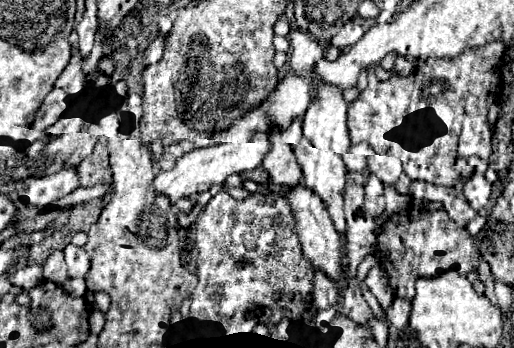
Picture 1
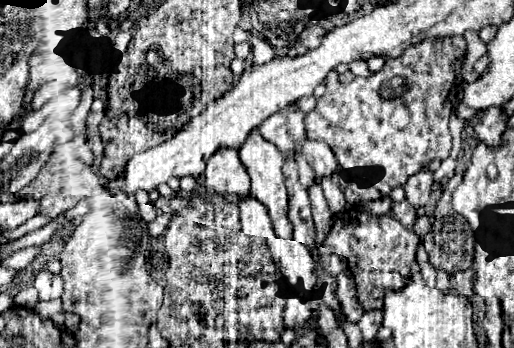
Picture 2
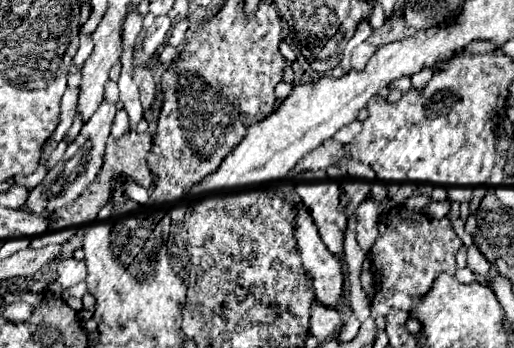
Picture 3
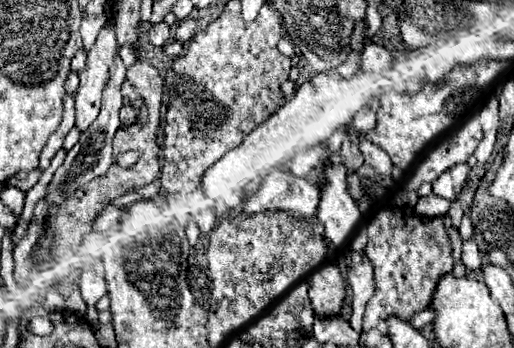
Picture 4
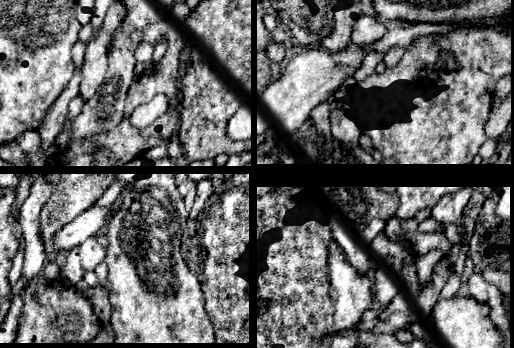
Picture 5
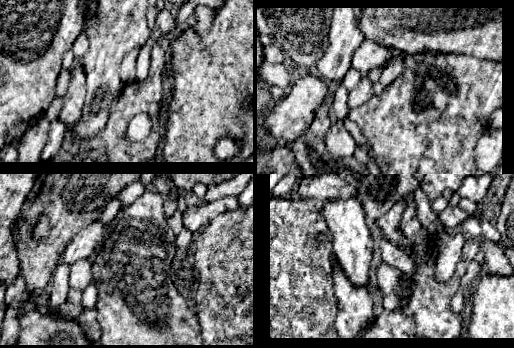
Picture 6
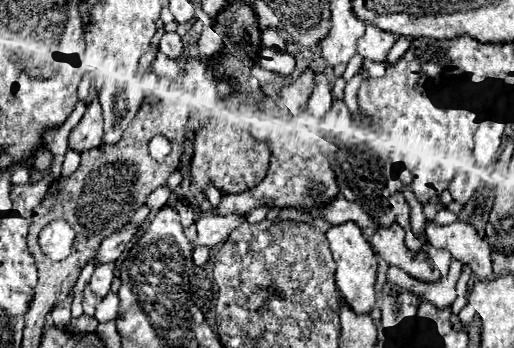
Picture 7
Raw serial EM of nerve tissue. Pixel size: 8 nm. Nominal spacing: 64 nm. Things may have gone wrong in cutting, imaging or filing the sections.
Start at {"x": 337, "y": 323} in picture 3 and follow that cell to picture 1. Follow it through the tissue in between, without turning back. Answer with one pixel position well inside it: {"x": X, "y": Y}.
{"x": 325, "y": 293}

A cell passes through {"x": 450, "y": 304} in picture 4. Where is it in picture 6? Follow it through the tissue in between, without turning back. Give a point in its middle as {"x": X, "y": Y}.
{"x": 505, "y": 313}

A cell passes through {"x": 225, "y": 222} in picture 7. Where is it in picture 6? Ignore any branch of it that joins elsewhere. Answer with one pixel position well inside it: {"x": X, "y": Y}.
{"x": 196, "y": 218}

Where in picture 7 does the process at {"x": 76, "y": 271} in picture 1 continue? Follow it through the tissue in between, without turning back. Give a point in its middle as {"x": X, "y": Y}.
{"x": 103, "y": 278}

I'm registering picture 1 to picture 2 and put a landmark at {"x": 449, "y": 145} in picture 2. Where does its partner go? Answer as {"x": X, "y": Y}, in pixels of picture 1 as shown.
{"x": 489, "y": 146}

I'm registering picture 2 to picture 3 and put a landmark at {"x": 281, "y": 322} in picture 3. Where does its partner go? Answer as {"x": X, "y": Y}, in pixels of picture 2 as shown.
{"x": 259, "y": 324}

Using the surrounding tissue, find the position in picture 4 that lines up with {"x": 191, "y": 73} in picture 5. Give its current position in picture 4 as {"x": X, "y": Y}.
{"x": 177, "y": 120}

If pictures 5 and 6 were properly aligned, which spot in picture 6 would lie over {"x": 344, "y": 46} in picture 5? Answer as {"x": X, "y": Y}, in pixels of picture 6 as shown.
{"x": 339, "y": 69}

